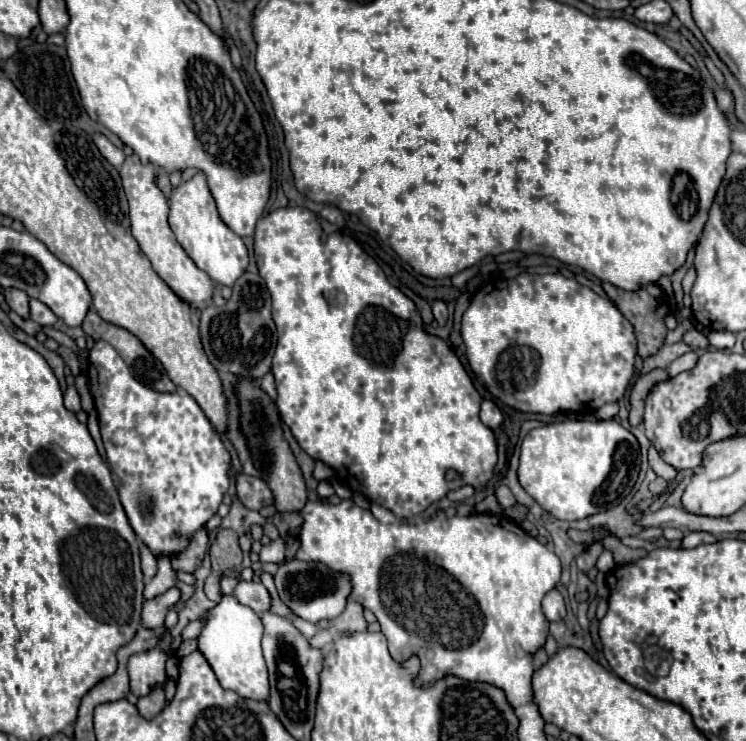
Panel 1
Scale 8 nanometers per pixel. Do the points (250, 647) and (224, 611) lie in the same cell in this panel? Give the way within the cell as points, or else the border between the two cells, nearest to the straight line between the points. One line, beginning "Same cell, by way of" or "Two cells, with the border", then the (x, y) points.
Same cell, by way of (235, 630)

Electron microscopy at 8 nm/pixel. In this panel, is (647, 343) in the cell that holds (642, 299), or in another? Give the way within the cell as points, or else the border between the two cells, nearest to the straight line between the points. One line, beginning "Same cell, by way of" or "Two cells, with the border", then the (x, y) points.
Same cell, by way of (647, 320)

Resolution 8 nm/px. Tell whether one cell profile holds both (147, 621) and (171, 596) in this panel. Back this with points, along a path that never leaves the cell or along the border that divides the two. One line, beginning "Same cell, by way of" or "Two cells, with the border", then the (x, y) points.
Same cell, by way of (161, 611)

